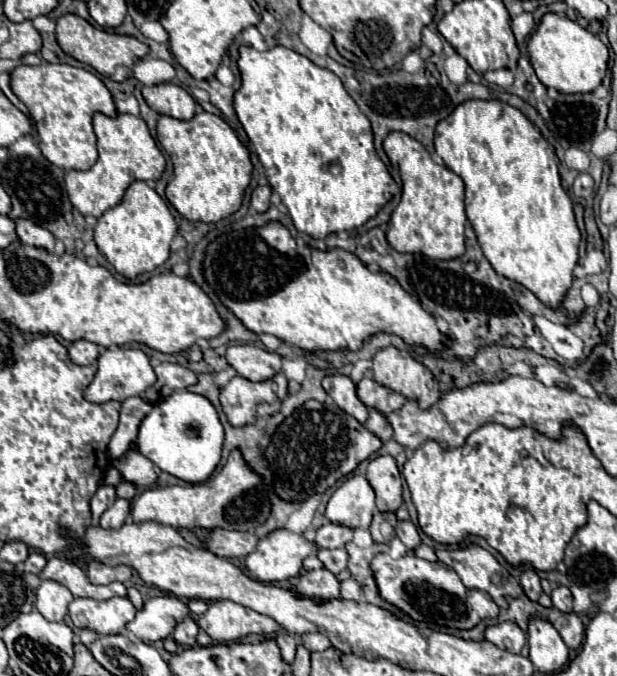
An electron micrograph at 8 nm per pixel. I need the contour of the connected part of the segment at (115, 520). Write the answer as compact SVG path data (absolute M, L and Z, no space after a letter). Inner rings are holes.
M117 498L115 504L103 512L101 528L121 528L121 524L125 524L125 520L129 516L129 510L131 510L129 500Z

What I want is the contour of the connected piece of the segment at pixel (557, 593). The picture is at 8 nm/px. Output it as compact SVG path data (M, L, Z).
M557 586L551 594L551 600L559 612L571 612L571 608L573 608L573 596L571 596L569 588L565 588L565 586Z

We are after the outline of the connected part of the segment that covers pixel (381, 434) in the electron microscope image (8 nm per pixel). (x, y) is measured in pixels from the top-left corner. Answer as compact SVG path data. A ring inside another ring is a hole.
M371 410L371 412L369 412L369 420L367 420L365 426L367 426L369 432L373 432L381 442L387 442L387 440L393 438L393 428L391 428L391 424L389 424L389 422L385 420L385 416L383 416L381 412L377 412L377 410Z

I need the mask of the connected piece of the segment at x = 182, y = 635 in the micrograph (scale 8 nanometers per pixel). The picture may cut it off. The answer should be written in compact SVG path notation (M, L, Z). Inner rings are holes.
M187 618L187 620L183 620L177 628L175 628L175 632L173 632L173 640L179 644L179 646L195 646L197 644L197 624L191 620L191 618Z

